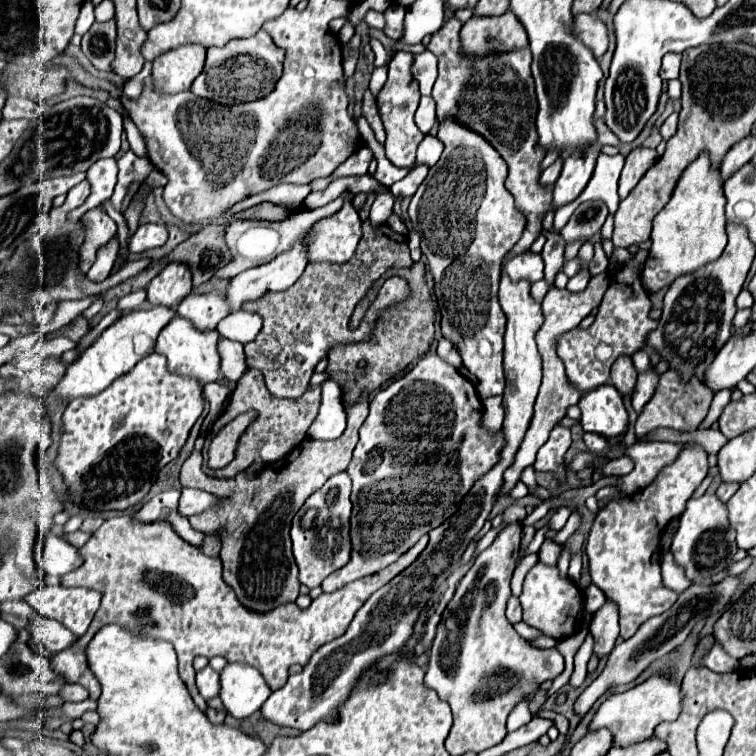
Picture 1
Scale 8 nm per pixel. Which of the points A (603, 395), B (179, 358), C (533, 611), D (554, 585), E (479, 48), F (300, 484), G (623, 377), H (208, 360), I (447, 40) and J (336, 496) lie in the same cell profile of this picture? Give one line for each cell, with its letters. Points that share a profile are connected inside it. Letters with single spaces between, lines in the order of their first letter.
A
B H
C D
E
F
G
I
J

